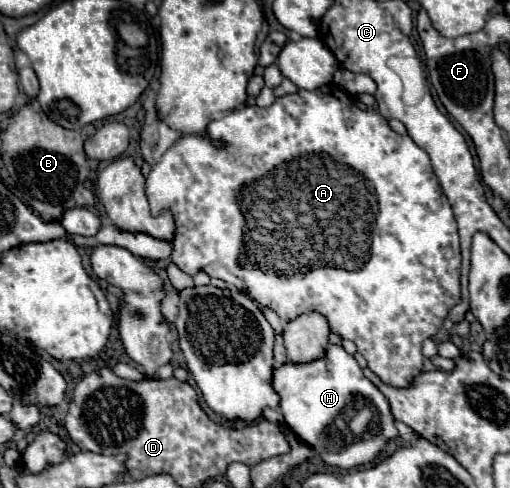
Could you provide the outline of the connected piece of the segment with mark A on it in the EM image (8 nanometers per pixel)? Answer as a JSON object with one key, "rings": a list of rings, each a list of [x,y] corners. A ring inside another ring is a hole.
{"rings":[[[324,85],[316,91],[300,89],[298,93],[278,97],[266,109],[256,107],[256,105],[246,105],[236,111],[230,111],[222,119],[216,119],[208,125],[208,135],[212,139],[226,141],[224,149],[216,149],[206,137],[198,137],[198,135],[180,137],[164,153],[162,161],[150,171],[150,175],[146,179],[144,193],[148,197],[154,217],[160,215],[162,211],[170,211],[176,221],[176,237],[172,241],[172,255],[170,255],[170,259],[176,267],[180,267],[188,275],[196,275],[202,267],[206,267],[210,263],[220,263],[220,265],[228,267],[228,271],[236,279],[242,281],[242,291],[248,297],[252,297],[256,303],[260,303],[268,309],[276,311],[278,317],[284,321],[292,321],[300,313],[312,313],[312,311],[324,315],[328,319],[330,331],[340,335],[342,339],[350,339],[356,345],[358,353],[362,353],[366,357],[370,369],[386,385],[404,389],[404,387],[412,385],[414,379],[422,373],[422,361],[424,361],[422,341],[432,339],[442,329],[442,323],[448,317],[448,311],[456,303],[460,303],[460,243],[458,243],[456,219],[452,215],[450,203],[448,203],[446,195],[442,193],[442,187],[440,187],[436,175],[432,173],[428,153],[424,153],[424,149],[420,149],[408,135],[394,133],[380,113],[362,111],[356,107],[356,103],[344,91],[340,91],[340,97],[336,93],[338,93],[336,85]]]}

